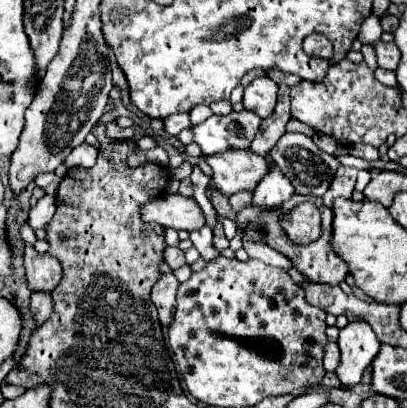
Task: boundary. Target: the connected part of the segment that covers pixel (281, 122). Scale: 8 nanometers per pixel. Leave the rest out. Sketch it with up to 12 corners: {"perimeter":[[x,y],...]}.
{"perimeter":[[280,84],[272,116],[260,122],[250,144],[266,156],[286,132],[290,120],[290,88]]}

